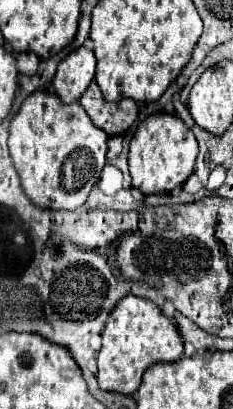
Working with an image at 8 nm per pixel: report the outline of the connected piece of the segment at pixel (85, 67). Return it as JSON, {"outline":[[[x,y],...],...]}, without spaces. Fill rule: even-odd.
{"outline":[[[78,47],[58,65],[58,71],[54,77],[56,95],[64,103],[78,101],[82,93],[88,89],[88,85],[92,83],[94,71],[96,71],[94,51],[88,47]]]}

